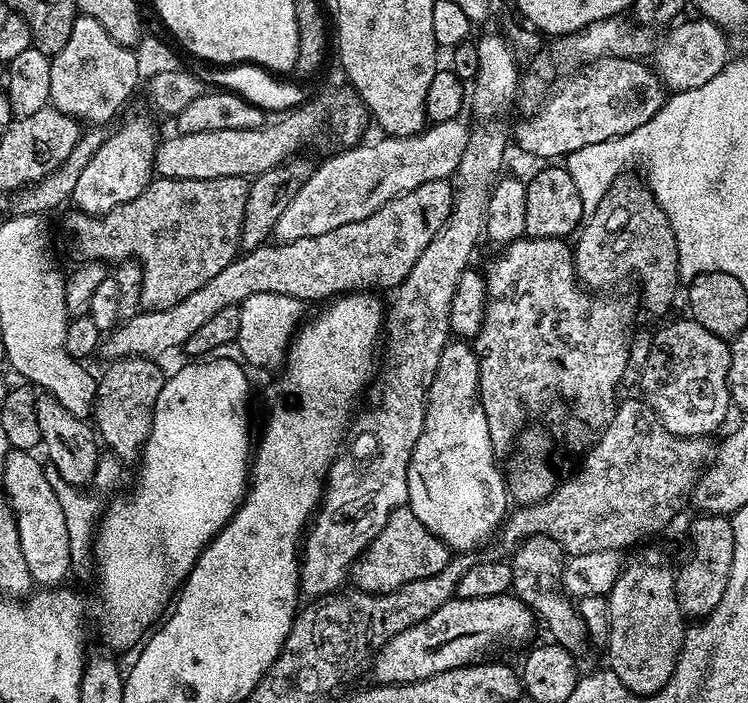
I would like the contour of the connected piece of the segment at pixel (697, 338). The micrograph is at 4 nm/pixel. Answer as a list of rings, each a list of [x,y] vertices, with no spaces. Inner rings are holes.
[[[691,318],[676,320],[657,330],[640,372],[640,388],[644,391],[644,403],[670,434],[708,438],[727,418],[730,409],[727,373],[731,353],[725,337],[710,334],[706,326]]]

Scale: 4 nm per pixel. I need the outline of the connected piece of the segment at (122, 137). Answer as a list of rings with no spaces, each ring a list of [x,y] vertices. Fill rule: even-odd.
[[[127,116],[119,121],[117,132],[107,133],[98,152],[83,168],[78,182],[74,182],[71,203],[88,216],[101,216],[114,210],[114,206],[122,206],[122,202],[130,202],[130,198],[138,198],[154,178],[158,143],[156,124],[148,116]]]

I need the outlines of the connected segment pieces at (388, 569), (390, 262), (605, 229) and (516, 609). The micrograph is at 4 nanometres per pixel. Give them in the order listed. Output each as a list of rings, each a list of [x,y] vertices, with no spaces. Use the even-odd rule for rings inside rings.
[[[407,506],[394,510],[382,526],[378,538],[366,546],[366,550],[352,563],[350,580],[361,592],[389,592],[406,586],[406,582],[418,582],[418,578],[430,578],[442,570],[450,559],[450,550],[414,514]]]
[[[435,180],[426,182],[406,194],[396,196],[386,206],[374,210],[370,218],[362,218],[358,222],[346,222],[346,226],[338,226],[336,230],[330,230],[326,234],[318,234],[312,238],[298,238],[287,242],[268,242],[253,252],[244,252],[237,255],[236,259],[226,266],[226,270],[214,274],[206,286],[198,286],[190,298],[182,298],[178,306],[170,306],[170,310],[158,310],[157,312],[139,311],[130,319],[117,323],[107,333],[102,344],[102,352],[108,355],[109,361],[120,360],[124,356],[147,356],[160,358],[163,352],[171,348],[179,349],[186,343],[198,329],[202,322],[210,322],[218,310],[226,310],[242,304],[243,300],[251,295],[273,292],[274,295],[288,295],[303,302],[309,300],[329,301],[339,294],[359,292],[361,290],[380,290],[376,288],[388,288],[394,290],[410,274],[414,262],[422,258],[422,250],[430,246],[434,234],[442,230],[446,218],[452,209],[452,197],[454,188],[448,180]]]
[[[632,175],[617,176],[602,202],[598,202],[598,210],[581,223],[576,244],[574,240],[572,261],[576,263],[577,281],[588,290],[604,290],[607,284],[636,276],[645,310],[652,316],[664,316],[672,308],[676,284],[681,283],[678,246],[670,218],[658,206],[647,183],[639,175]]]
[[[505,594],[494,598],[447,600],[434,614],[414,626],[394,634],[371,657],[372,680],[378,684],[405,684],[430,678],[435,672],[460,668],[481,659],[483,652],[499,644],[520,644],[532,632],[534,613],[519,596]]]

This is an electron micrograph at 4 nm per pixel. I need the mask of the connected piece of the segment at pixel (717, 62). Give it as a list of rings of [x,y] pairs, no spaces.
[[[695,19],[688,20],[685,24],[677,23],[667,33],[669,36],[661,44],[659,41],[655,45],[650,57],[651,67],[669,93],[694,90],[698,86],[702,86],[703,83],[710,82],[710,78],[714,78],[714,74],[721,72],[730,63],[730,55],[728,56],[729,37],[724,29],[709,20]]]

